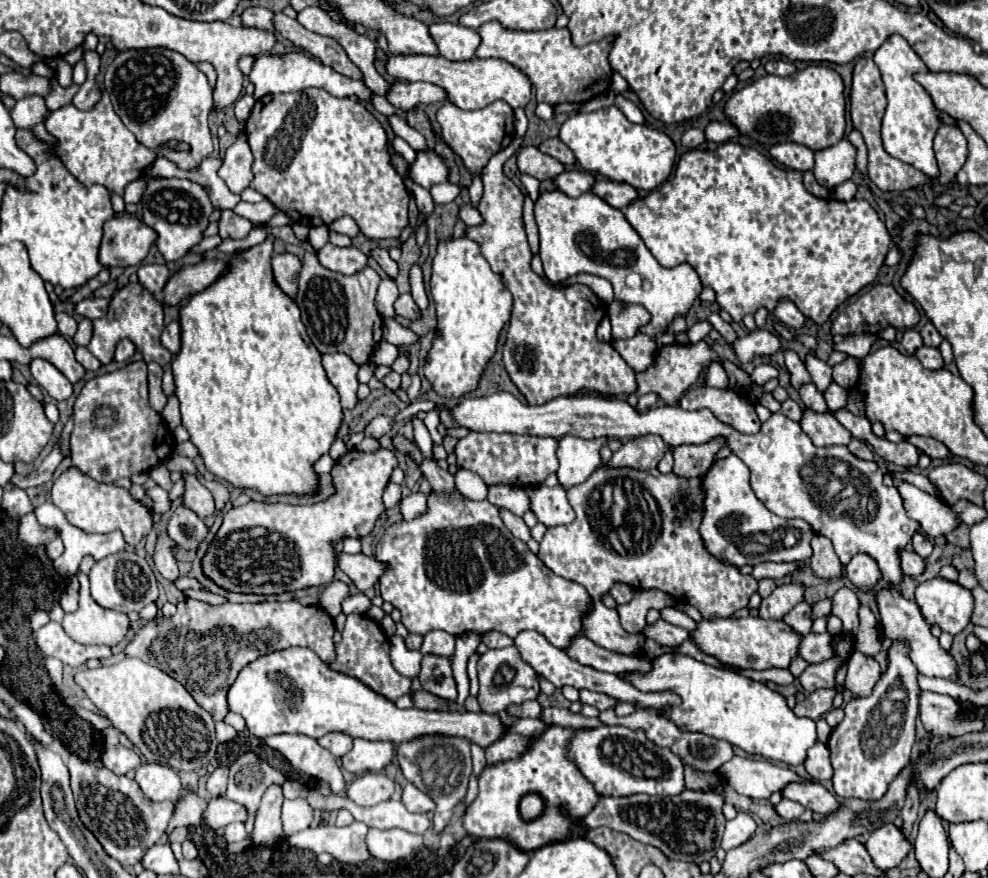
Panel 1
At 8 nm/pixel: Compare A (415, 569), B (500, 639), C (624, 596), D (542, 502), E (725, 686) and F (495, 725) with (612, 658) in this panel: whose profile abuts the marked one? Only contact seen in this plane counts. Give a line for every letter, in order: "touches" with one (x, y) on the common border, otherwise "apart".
A: touches (569, 641)
B: apart
C: apart
D: apart
E: touches (638, 670)
F: apart

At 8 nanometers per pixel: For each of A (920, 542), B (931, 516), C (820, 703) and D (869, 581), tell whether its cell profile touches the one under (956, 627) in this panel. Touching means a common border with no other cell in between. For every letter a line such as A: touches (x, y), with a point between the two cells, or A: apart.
A: apart
B: apart
C: apart
D: apart

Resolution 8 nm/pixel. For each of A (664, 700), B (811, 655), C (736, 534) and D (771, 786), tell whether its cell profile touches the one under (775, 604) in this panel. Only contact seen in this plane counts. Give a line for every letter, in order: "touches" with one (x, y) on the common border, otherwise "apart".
A: apart
B: apart
C: apart
D: apart

